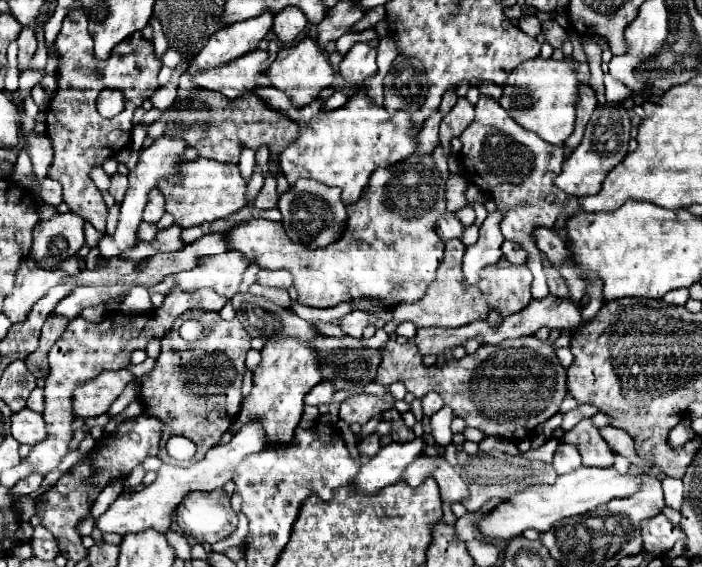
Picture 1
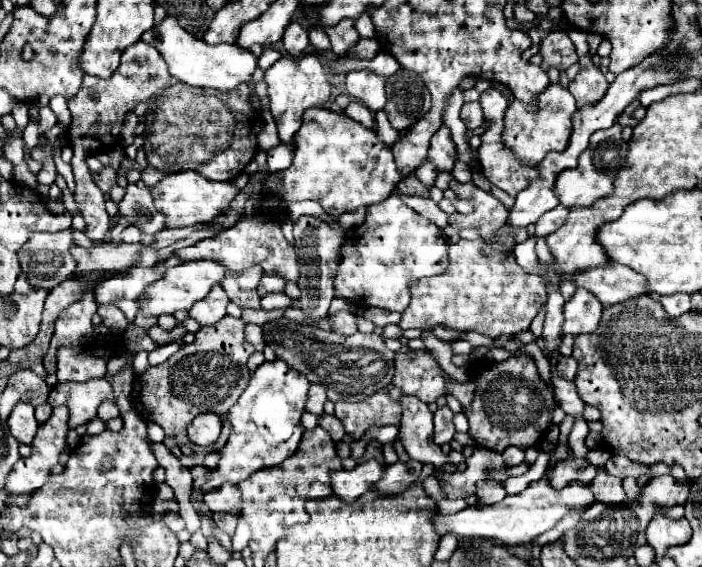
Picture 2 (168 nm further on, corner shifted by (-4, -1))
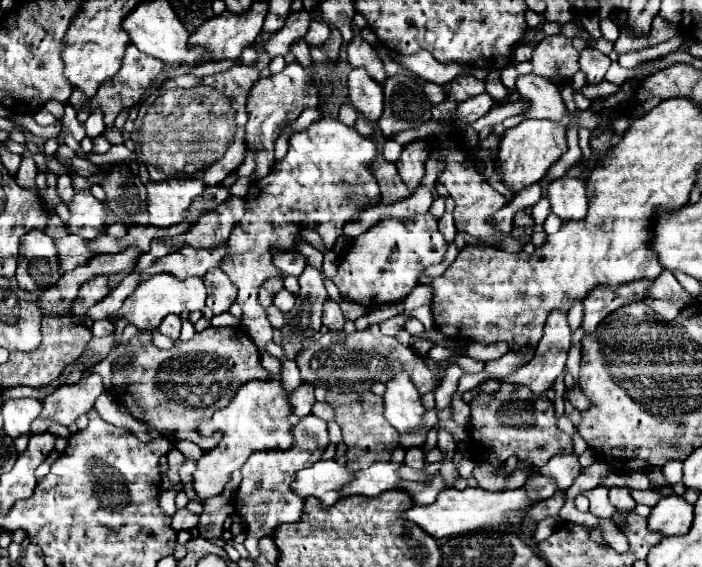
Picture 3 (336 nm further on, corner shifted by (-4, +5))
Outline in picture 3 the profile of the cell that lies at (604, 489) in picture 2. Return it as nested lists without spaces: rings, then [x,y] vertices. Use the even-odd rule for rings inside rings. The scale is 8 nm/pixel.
[[[610,487],[608,497],[610,497],[610,503],[622,511],[632,511],[636,505],[636,501],[630,497],[630,493],[626,493],[624,489],[618,489],[618,487]]]

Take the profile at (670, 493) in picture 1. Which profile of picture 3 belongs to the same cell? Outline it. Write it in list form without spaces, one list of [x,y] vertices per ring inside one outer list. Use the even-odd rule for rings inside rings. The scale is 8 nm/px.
[[[668,461],[664,467],[662,467],[662,473],[666,477],[668,483],[676,485],[682,481],[682,463],[680,461]]]

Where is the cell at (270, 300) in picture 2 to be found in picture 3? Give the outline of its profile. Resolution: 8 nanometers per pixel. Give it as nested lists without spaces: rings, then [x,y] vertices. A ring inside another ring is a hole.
[[[282,289],[282,291],[276,293],[276,297],[274,297],[272,303],[274,303],[280,311],[288,313],[288,311],[294,307],[294,301],[296,301],[296,295],[290,293],[290,291],[286,291],[286,289]]]

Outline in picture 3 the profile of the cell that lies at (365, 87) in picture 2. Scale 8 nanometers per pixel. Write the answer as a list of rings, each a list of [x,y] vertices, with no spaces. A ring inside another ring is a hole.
[[[352,69],[348,75],[348,93],[352,105],[370,121],[378,121],[384,107],[382,85],[368,77],[364,69]]]

